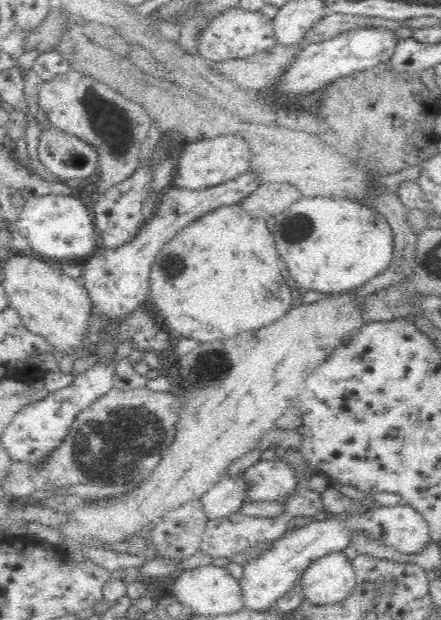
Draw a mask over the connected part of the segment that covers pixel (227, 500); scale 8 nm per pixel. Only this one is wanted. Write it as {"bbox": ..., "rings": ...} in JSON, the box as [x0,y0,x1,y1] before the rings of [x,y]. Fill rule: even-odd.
{"bbox":[200,474,247,520],"rings":[[[233,474],[215,483],[215,487],[209,489],[201,497],[200,502],[208,520],[217,520],[238,512],[245,501],[245,495],[247,495],[247,482],[243,474]]]}

